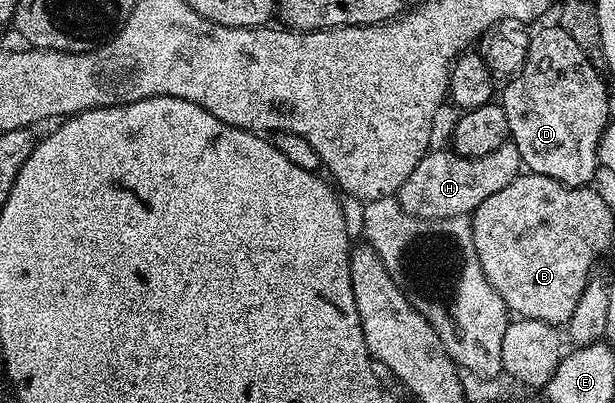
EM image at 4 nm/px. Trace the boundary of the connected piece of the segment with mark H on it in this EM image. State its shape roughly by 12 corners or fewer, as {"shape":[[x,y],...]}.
{"shape":[[509,139],[426,152],[395,196],[432,221],[469,215],[523,173]]}

